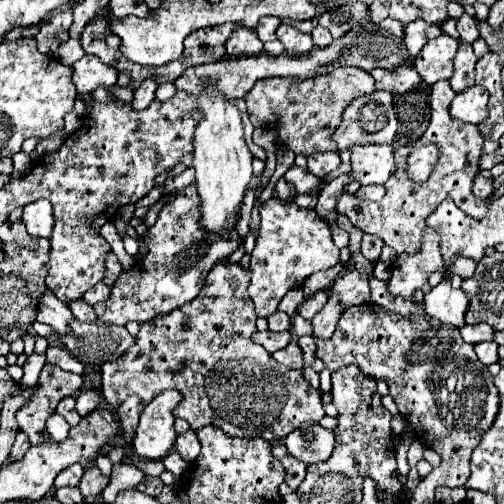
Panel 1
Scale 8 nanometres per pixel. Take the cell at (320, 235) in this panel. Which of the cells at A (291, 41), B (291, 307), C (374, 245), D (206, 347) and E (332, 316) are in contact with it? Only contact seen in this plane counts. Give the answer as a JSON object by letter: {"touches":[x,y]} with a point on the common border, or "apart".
{"A":"apart","B":{"touches":[285,294]},"C":"apart","D":{"touches":[249,294]},"E":"apart"}

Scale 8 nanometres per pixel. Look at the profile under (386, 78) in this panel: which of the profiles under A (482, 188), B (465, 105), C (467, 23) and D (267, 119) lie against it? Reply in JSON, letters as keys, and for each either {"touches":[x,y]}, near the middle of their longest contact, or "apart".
{"A":"apart","B":"apart","C":"apart","D":{"touches":[373,80]}}

